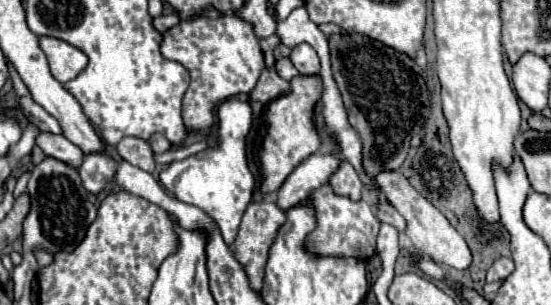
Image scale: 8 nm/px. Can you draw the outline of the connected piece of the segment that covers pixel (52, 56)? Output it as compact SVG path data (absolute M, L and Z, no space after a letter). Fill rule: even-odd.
M41 36L39 44L49 60L53 78L59 80L61 84L73 80L87 66L87 56L79 48L67 44L59 38Z

